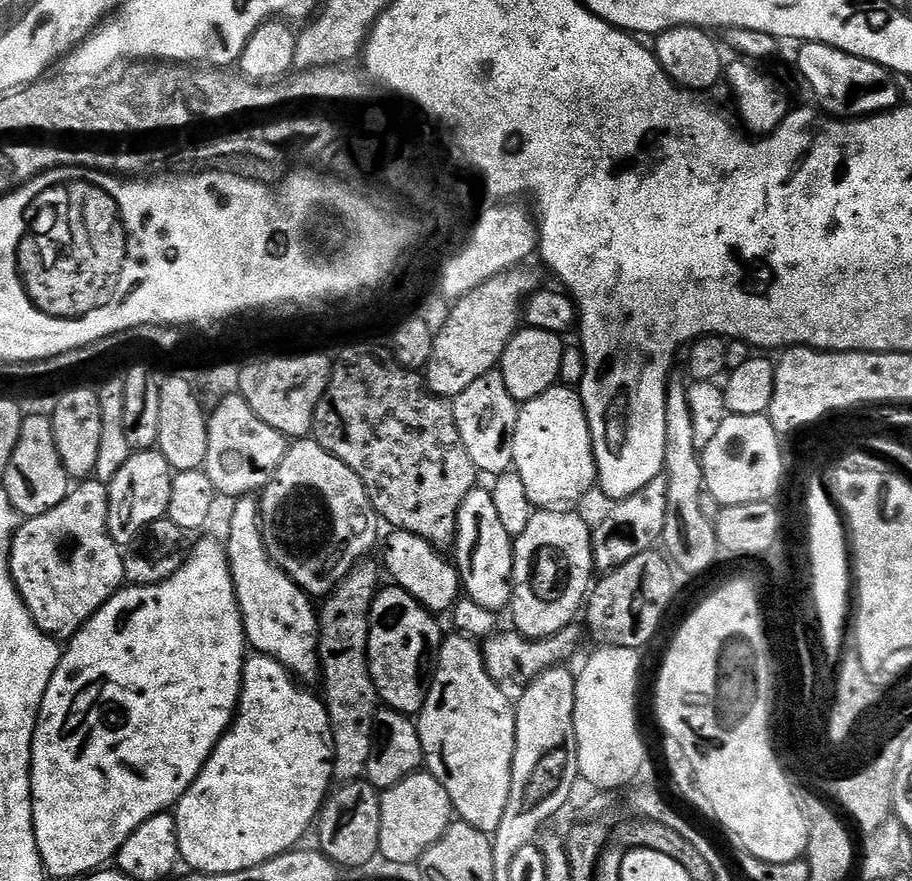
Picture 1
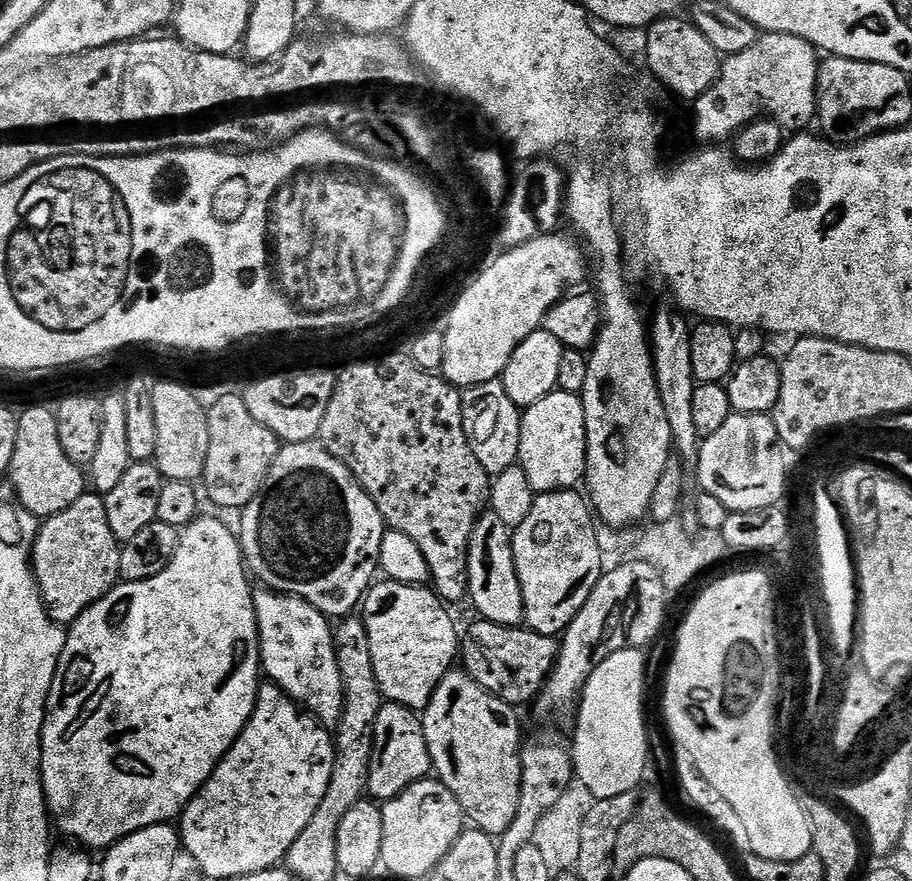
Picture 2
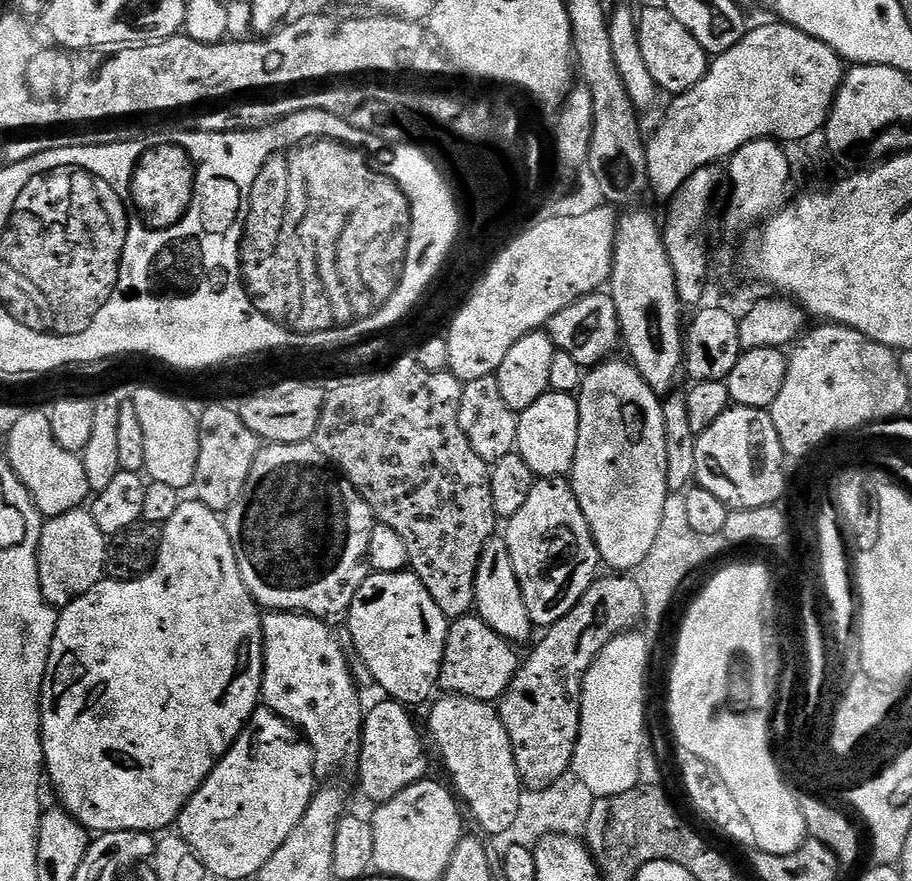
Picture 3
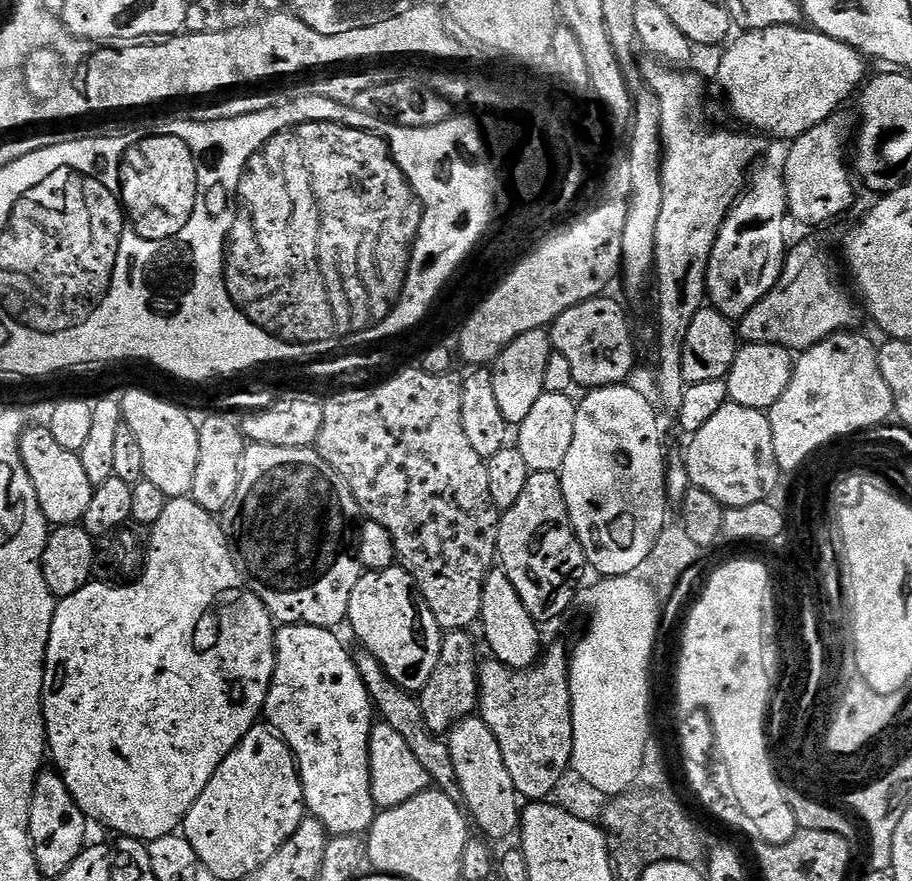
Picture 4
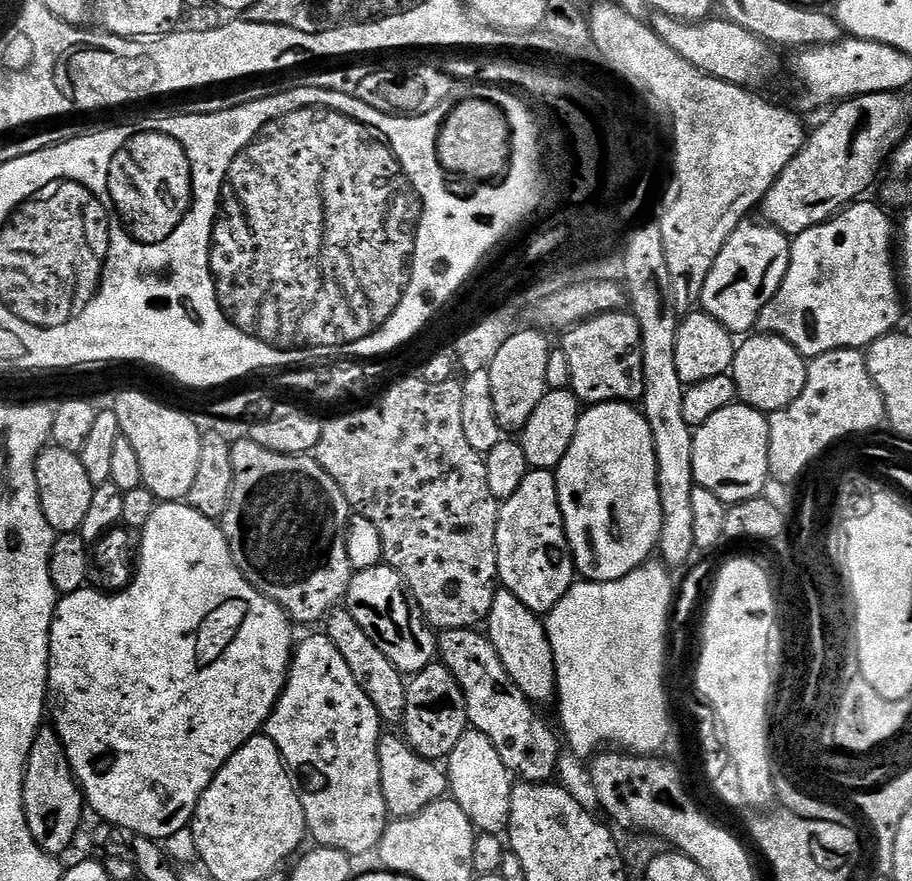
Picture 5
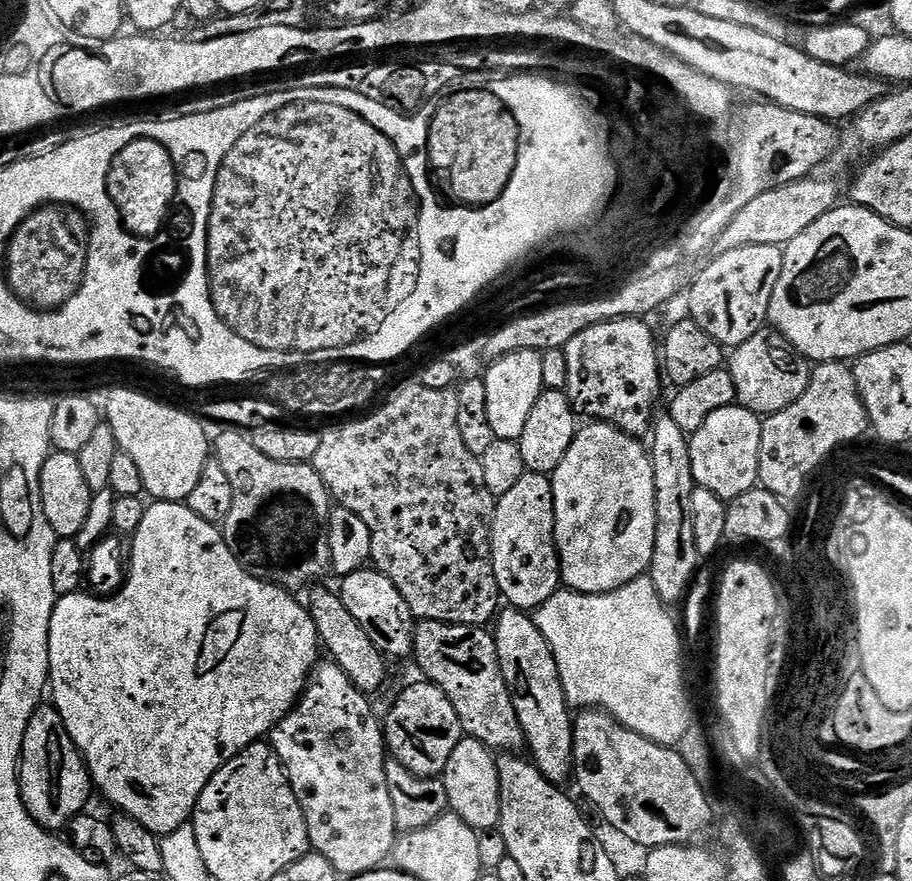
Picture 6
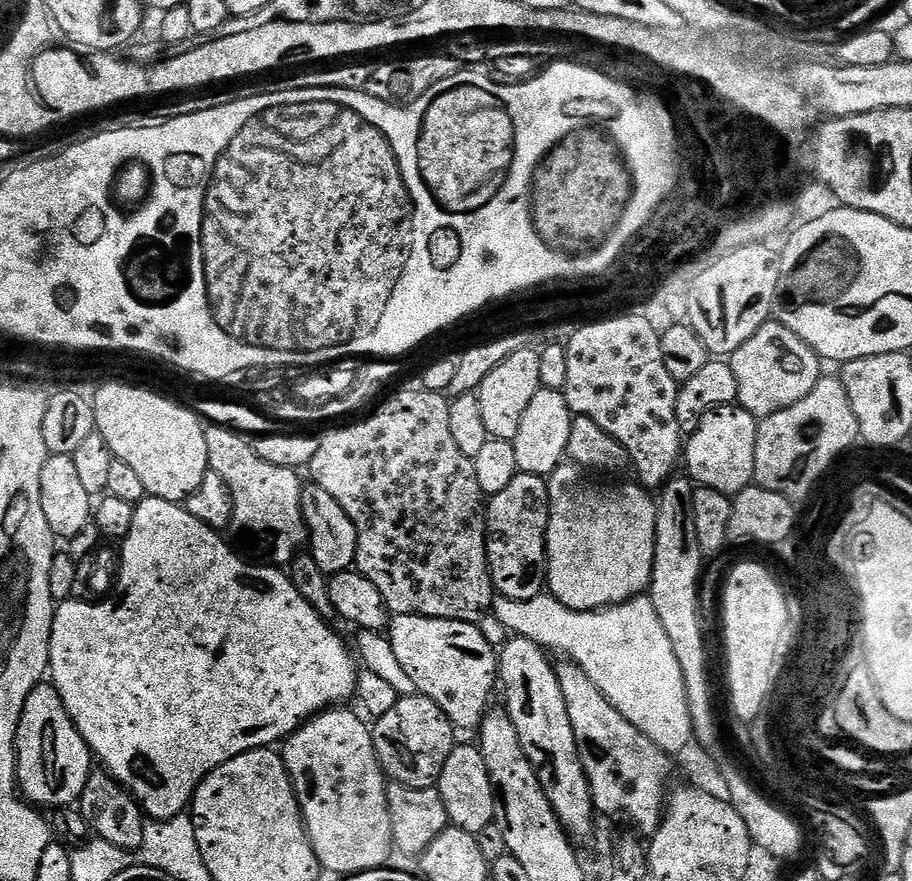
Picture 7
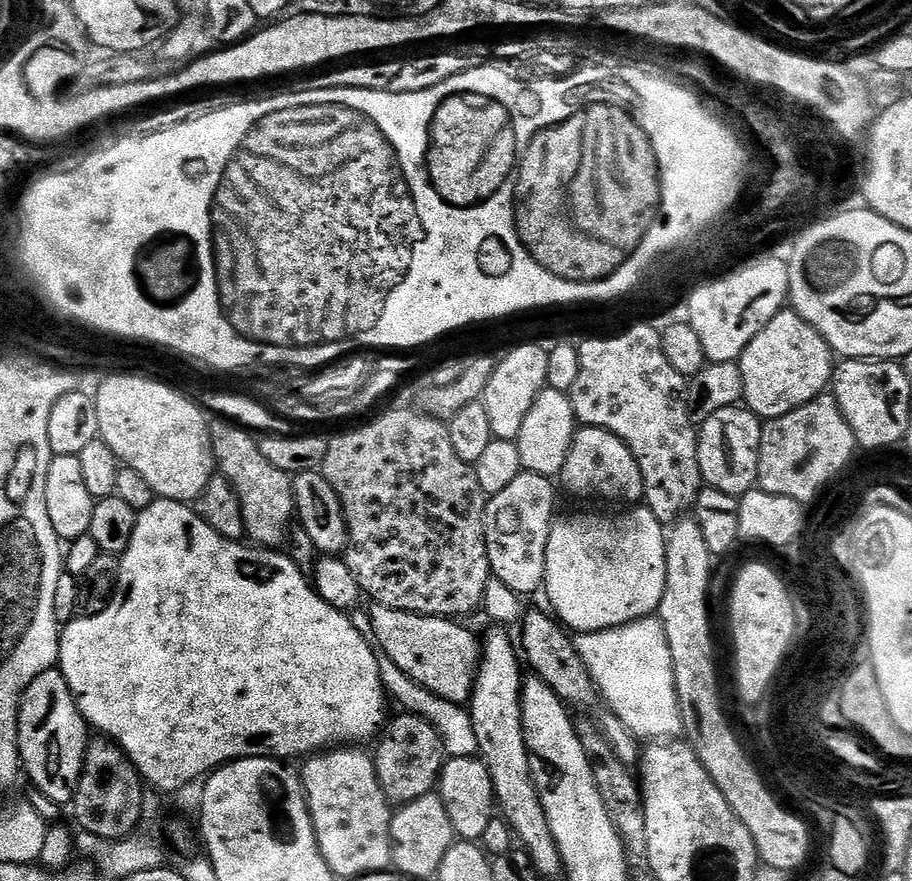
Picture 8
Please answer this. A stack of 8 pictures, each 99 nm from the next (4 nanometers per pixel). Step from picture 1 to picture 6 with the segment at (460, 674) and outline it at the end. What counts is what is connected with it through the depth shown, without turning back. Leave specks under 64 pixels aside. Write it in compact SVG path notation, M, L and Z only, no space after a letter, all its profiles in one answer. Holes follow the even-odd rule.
M464 738L458 742L458 746L455 747L450 760L446 763L442 779L446 786L446 798L448 799L449 809L456 812L458 818L462 818L462 822L466 822L466 826L473 828L477 834L499 829L500 783L498 782L498 766L496 765L496 756L493 749L486 747L485 744L477 740Z

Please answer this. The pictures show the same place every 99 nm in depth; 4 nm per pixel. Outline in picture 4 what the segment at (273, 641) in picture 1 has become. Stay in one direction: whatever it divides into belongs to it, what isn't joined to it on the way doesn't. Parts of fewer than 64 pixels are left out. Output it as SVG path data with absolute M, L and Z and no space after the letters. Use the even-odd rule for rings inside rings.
M286 624L276 633L276 669L272 675L272 685L266 694L263 719L277 732L290 746L290 750L296 759L296 769L300 771L300 781L304 791L304 806L311 815L318 818L332 836L360 836L367 833L372 823L376 820L377 807L374 802L374 794L370 788L370 734L374 723L374 707L368 696L367 688L359 676L353 653L344 649L342 641L336 637L337 633L330 628L318 626L306 626L305 624Z

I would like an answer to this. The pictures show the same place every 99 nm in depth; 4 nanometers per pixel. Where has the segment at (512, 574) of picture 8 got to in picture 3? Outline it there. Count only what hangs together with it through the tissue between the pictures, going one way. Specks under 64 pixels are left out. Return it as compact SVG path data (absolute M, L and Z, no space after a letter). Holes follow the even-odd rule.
M545 476L537 479L522 510L507 517L506 524L508 529L503 529L502 535L510 550L510 562L514 562L526 610L533 625L541 624L541 629L547 630L574 610L602 568L586 514L582 514L582 506L578 506L578 498L565 477Z

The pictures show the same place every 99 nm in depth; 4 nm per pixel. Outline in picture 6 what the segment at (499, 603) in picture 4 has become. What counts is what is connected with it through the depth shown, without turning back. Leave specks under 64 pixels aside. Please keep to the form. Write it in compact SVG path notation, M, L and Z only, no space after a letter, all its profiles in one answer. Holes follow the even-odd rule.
M508 606L497 615L494 621L494 635L502 678L510 690L510 698L514 702L518 722L524 731L527 751L532 751L531 763L535 764L536 769L552 784L563 785L565 783L563 780L567 776L569 779L574 772L572 766L572 721L574 716L570 711L568 699L564 696L564 687L560 681L554 654L546 638L542 638L542 630L538 630L535 619L527 611L518 608Z

